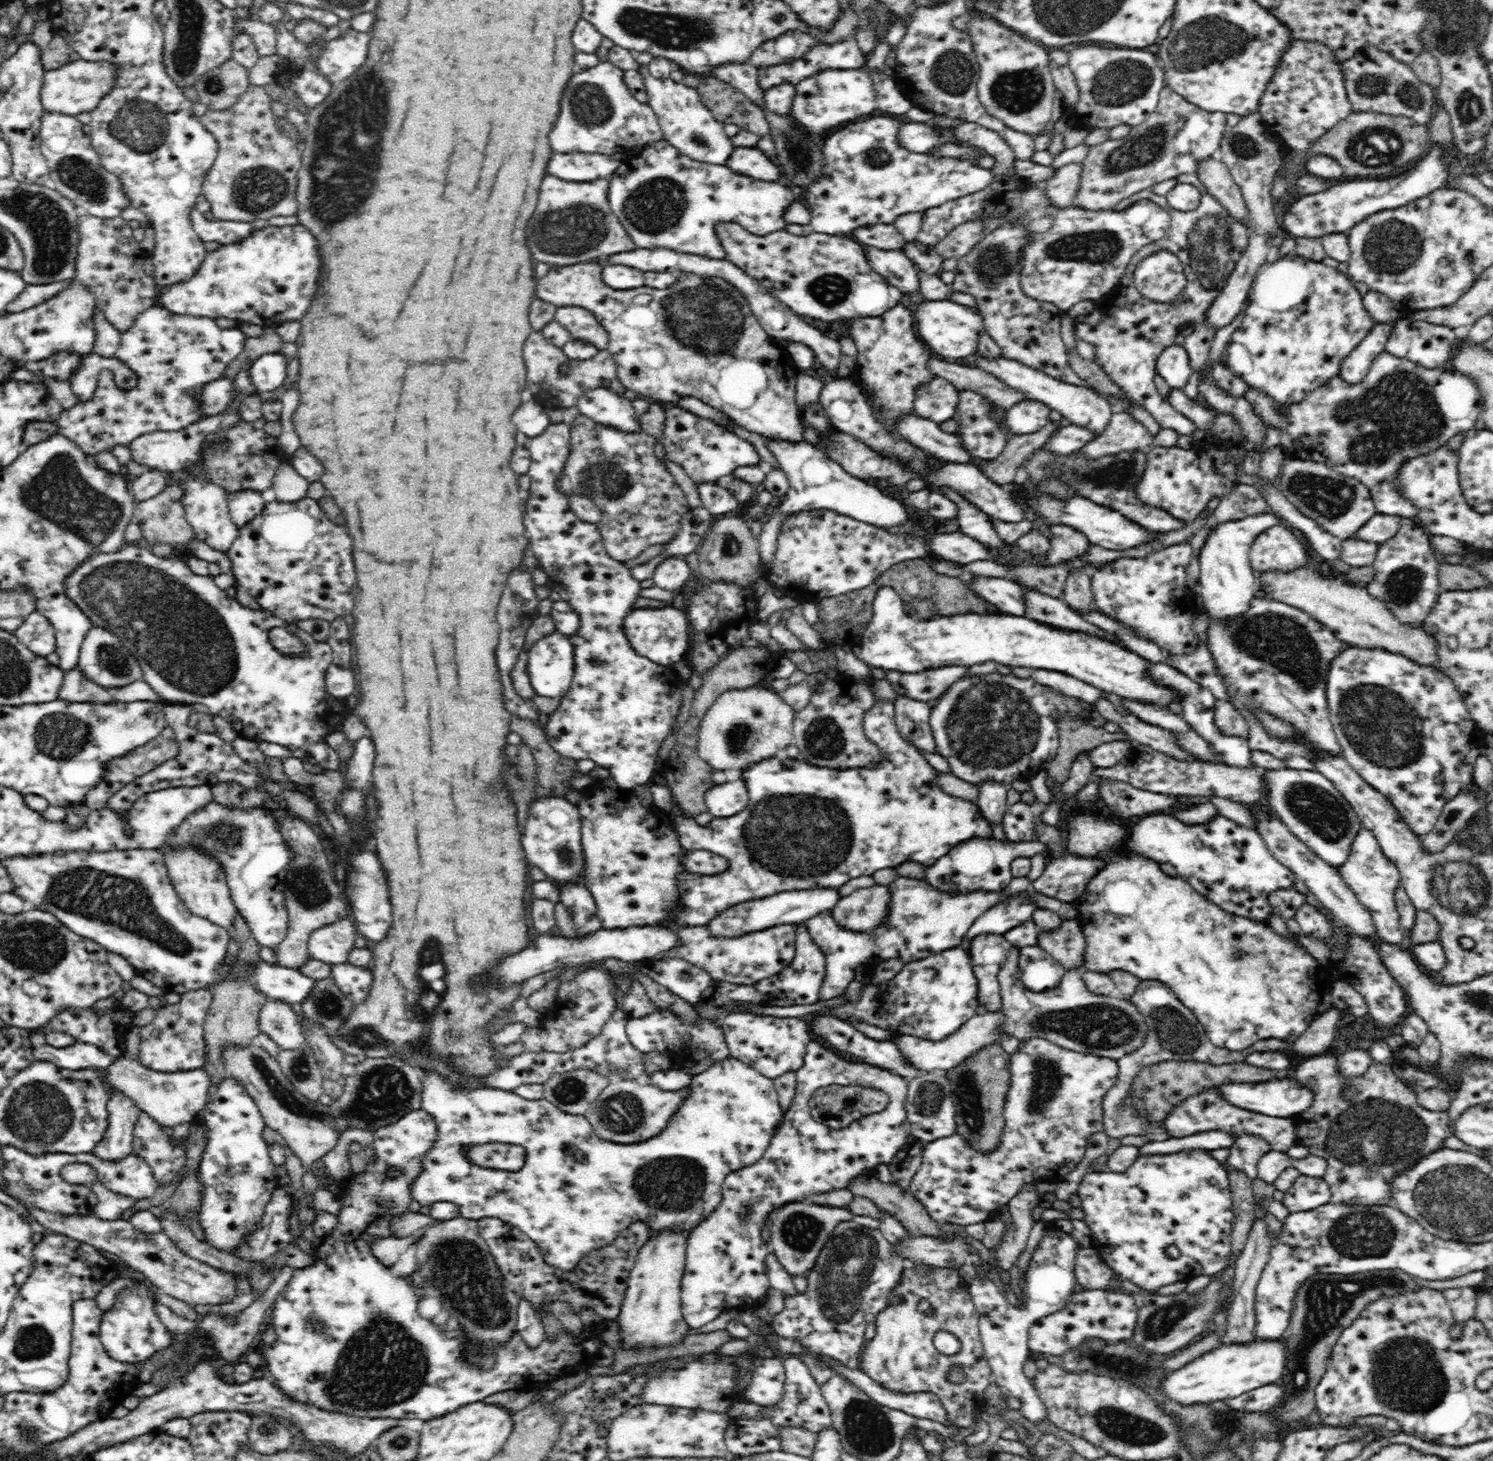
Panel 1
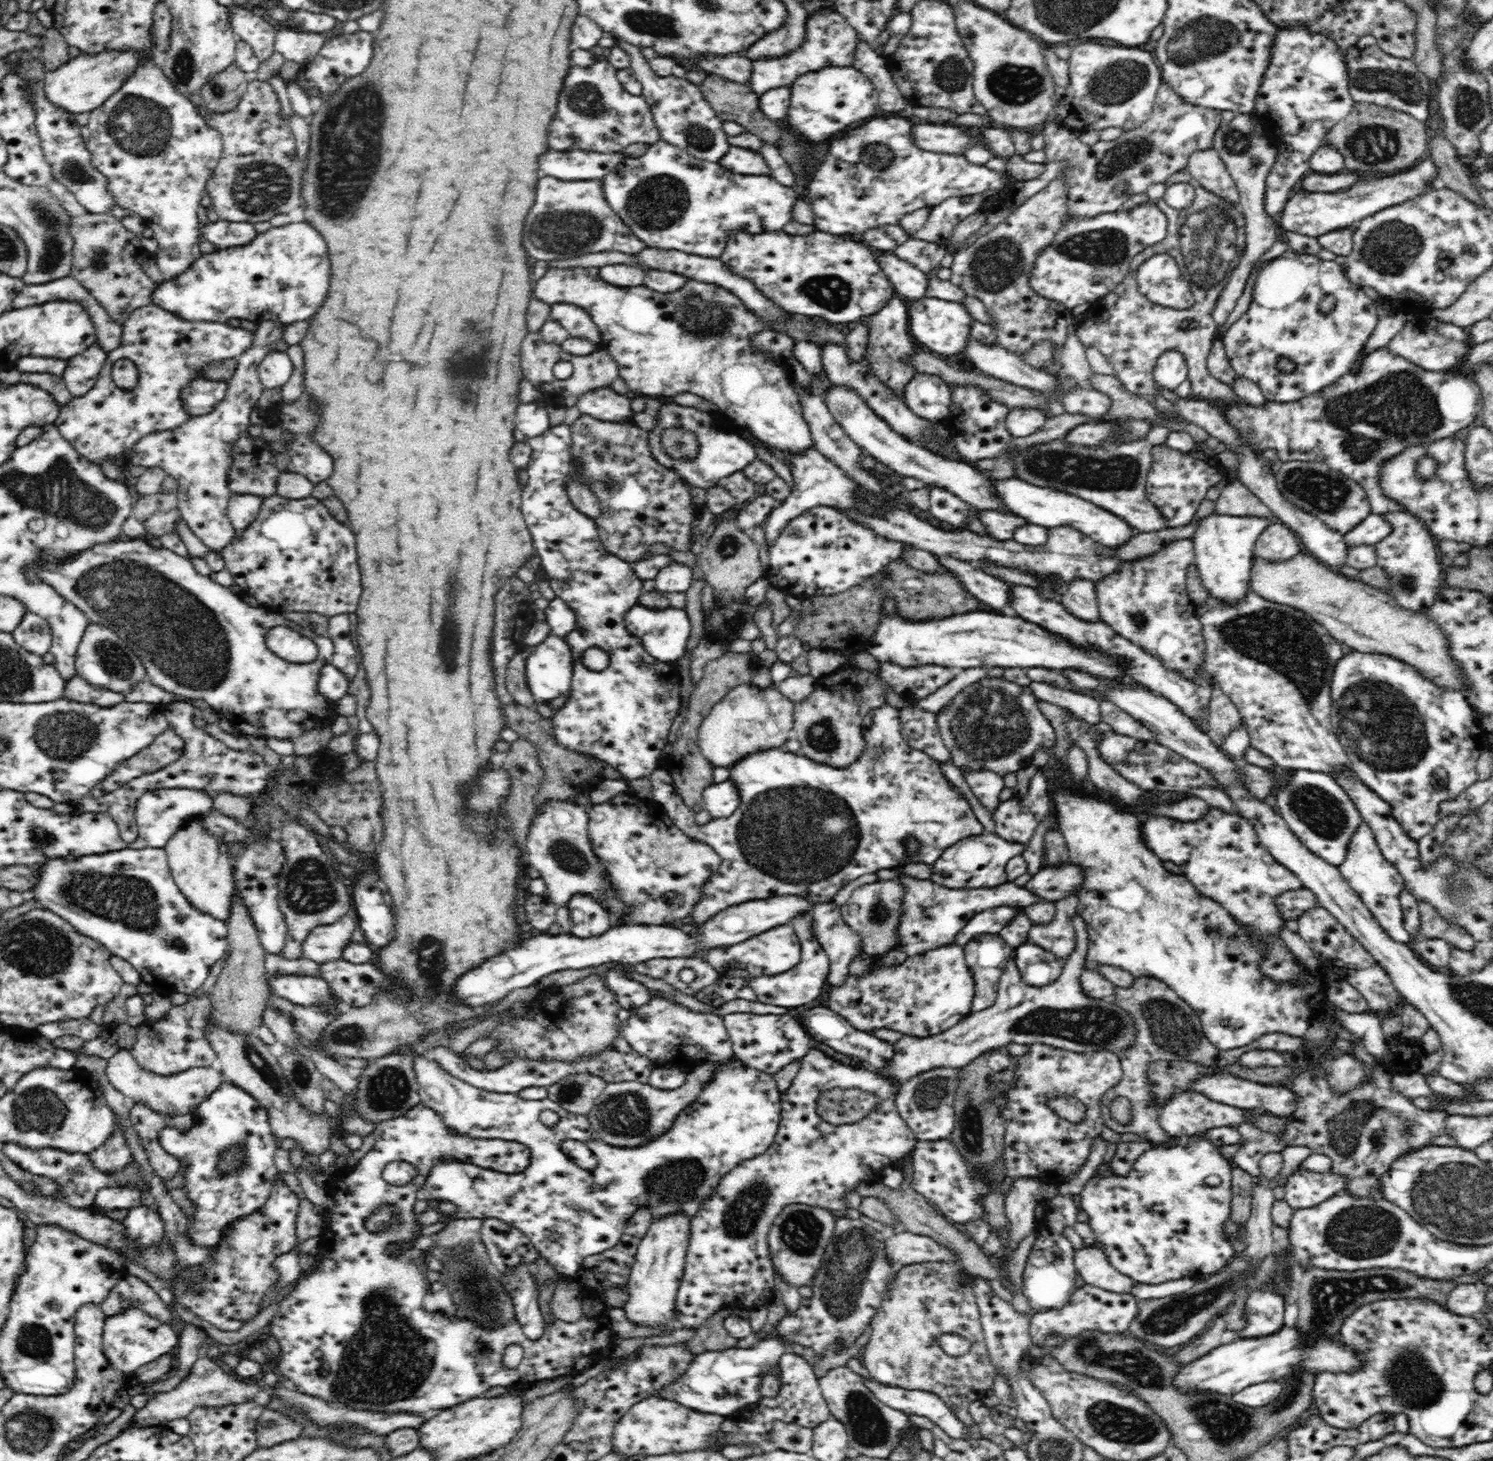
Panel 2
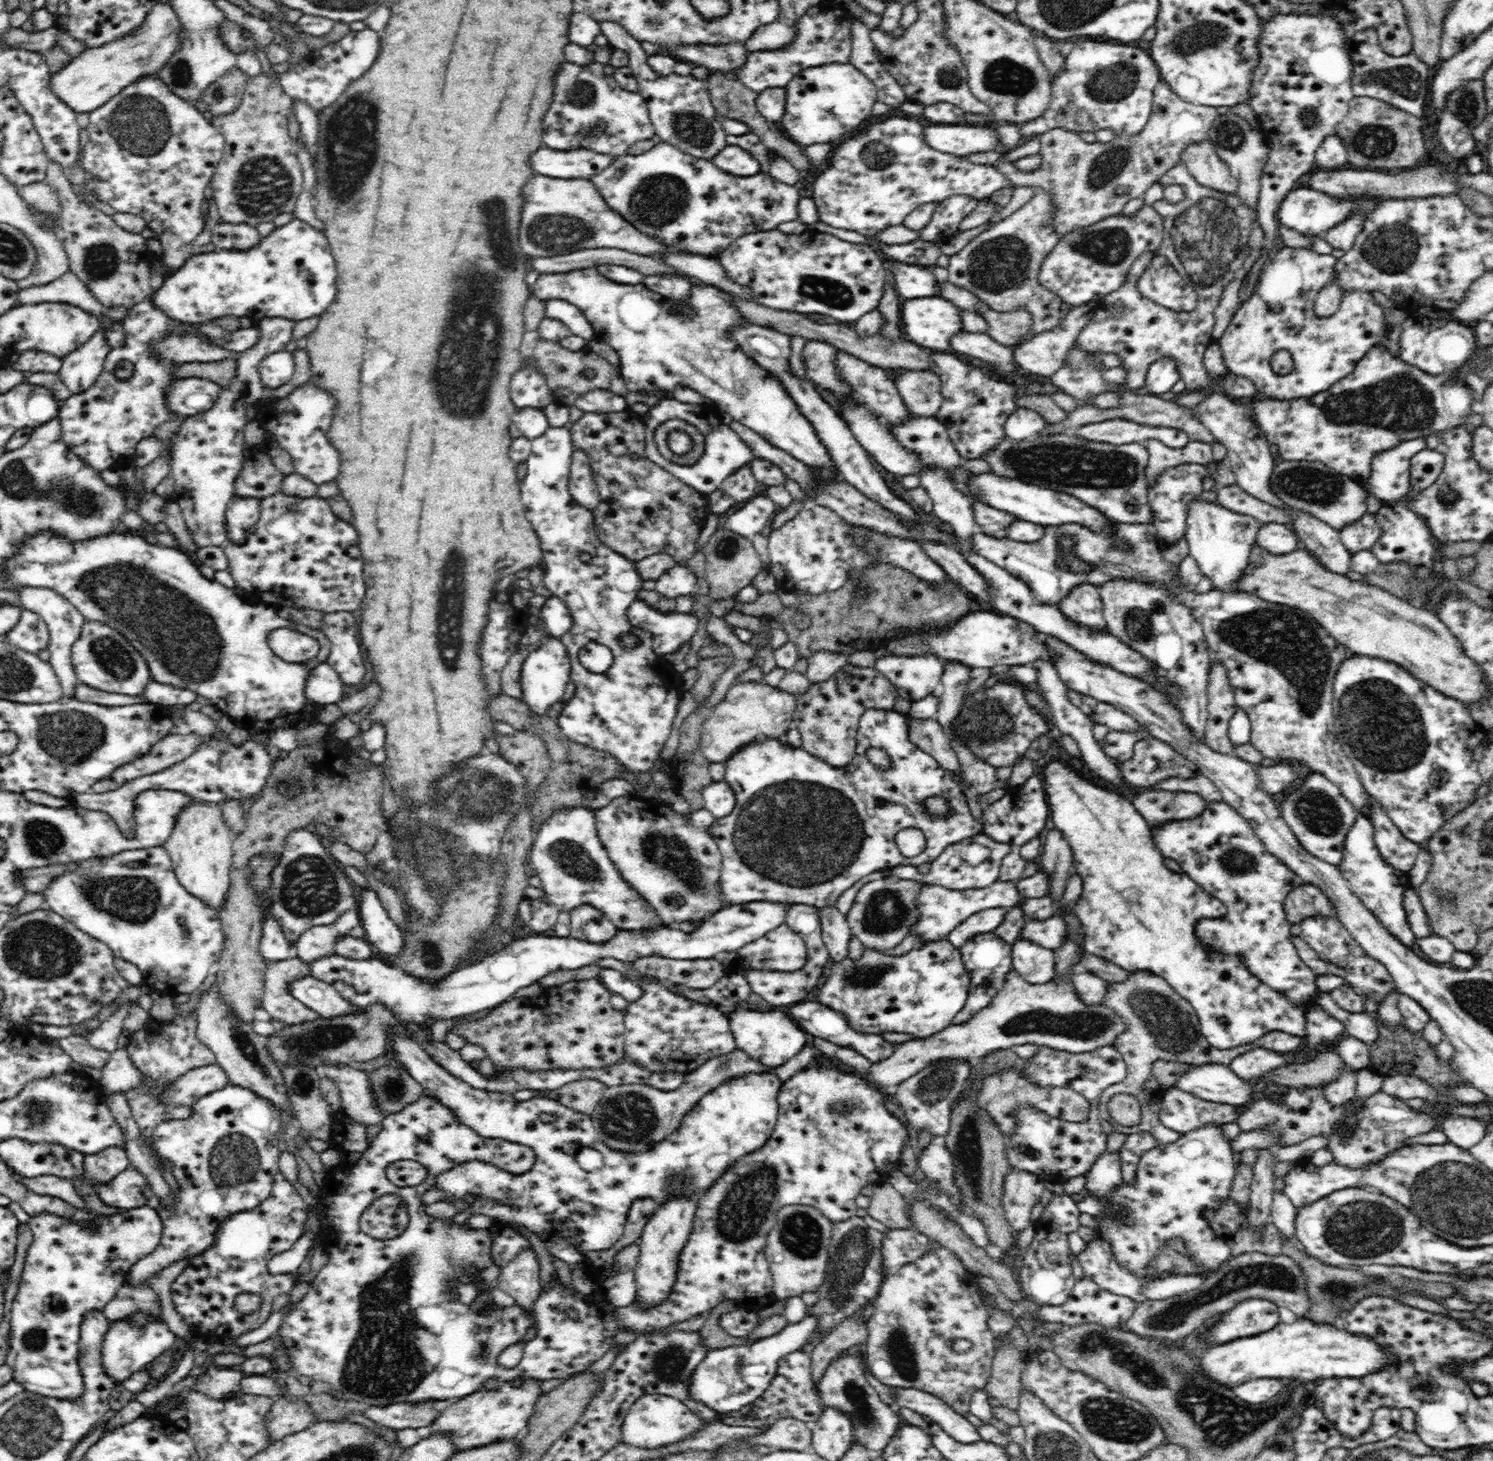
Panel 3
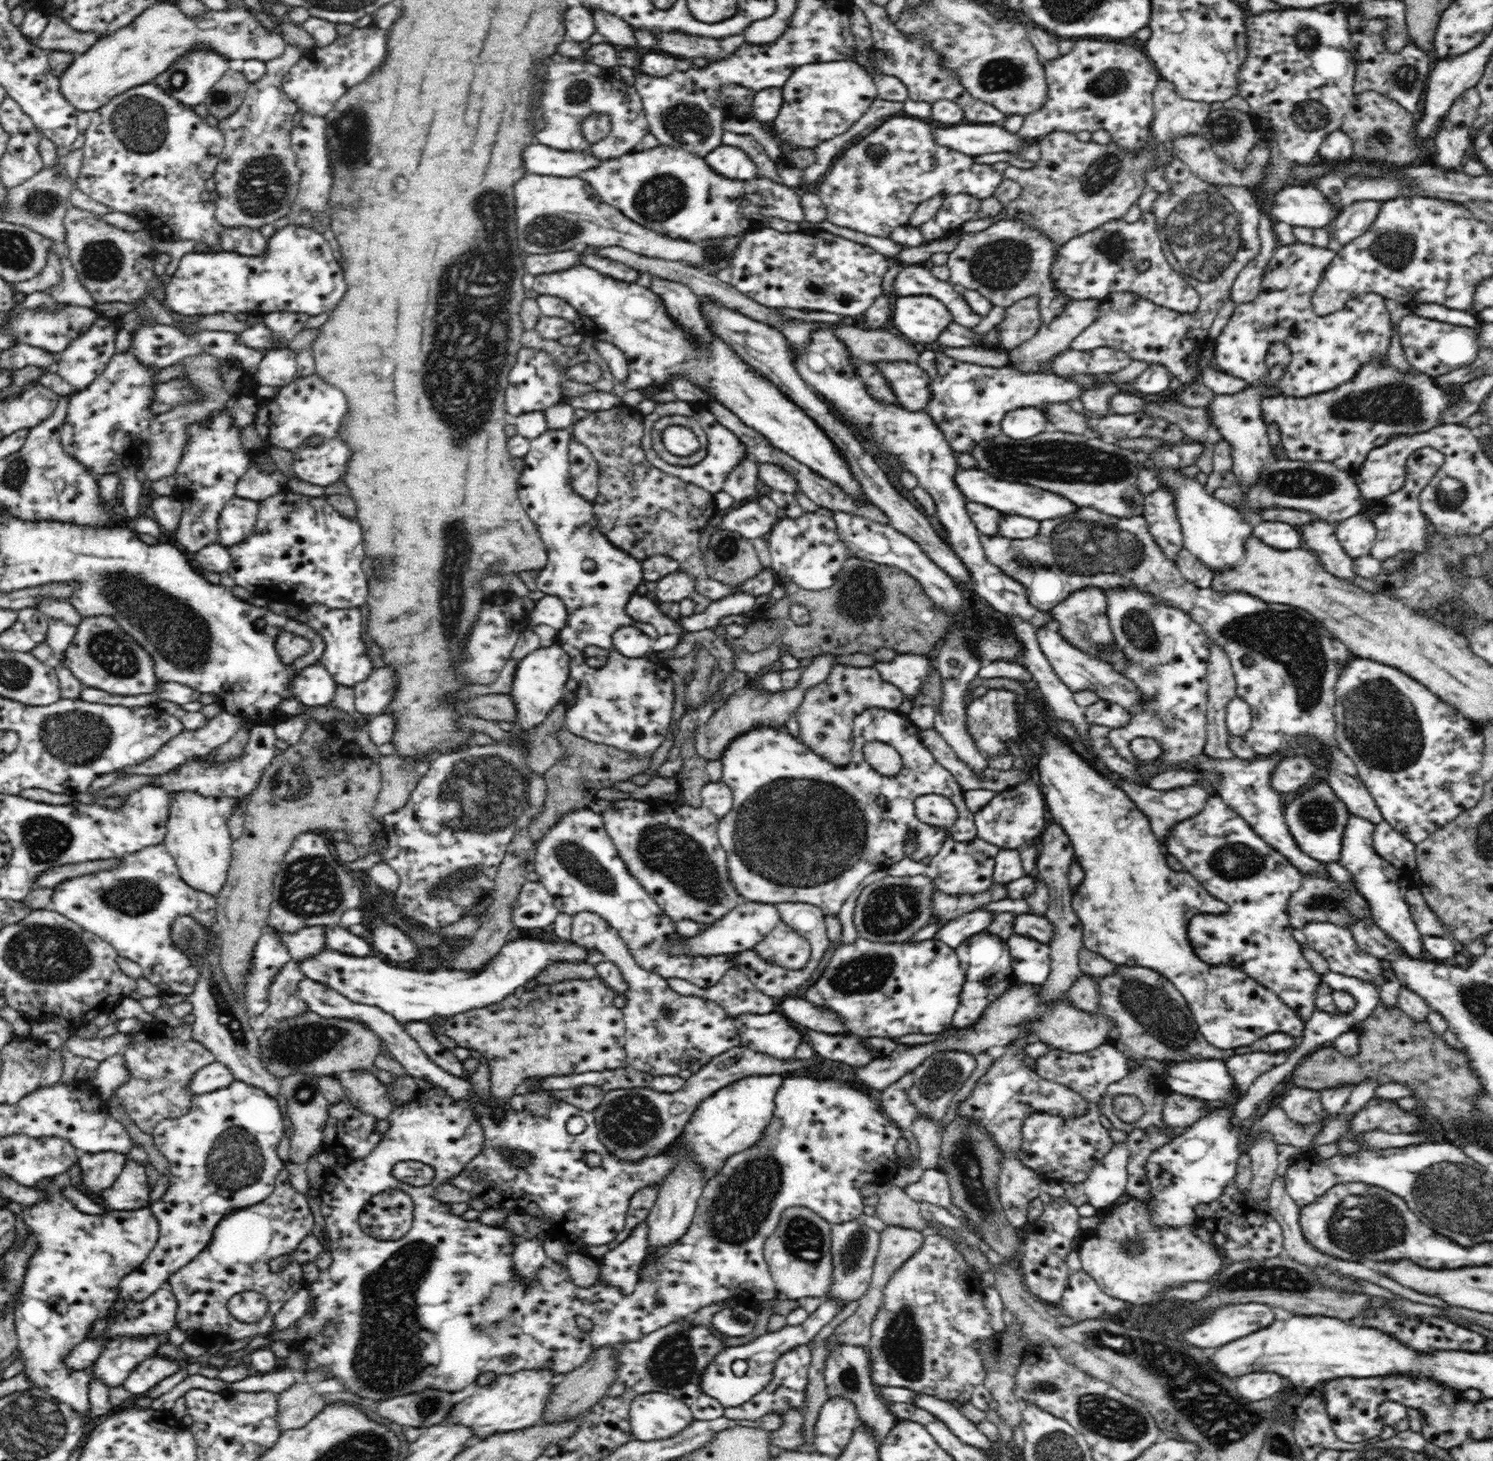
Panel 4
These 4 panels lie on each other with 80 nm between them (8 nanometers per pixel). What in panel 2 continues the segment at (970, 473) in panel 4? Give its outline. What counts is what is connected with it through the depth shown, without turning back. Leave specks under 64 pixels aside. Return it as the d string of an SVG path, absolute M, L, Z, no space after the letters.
M1010 478L1010 480L993 481L1001 501L1018 517L1028 523L1052 529L1058 526L1070 526L1088 535L1098 546L1110 547L1112 550L1126 544L1137 534L1129 523L1117 515L1103 510L1079 496L1059 492L1050 488L1033 486L1028 482Z

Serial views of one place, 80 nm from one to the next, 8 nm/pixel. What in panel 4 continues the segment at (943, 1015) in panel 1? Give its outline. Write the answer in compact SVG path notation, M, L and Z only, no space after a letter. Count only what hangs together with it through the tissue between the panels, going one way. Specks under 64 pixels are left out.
M858 938L856 944L836 948L830 964L804 996L812 1005L839 1014L850 1034L859 1037L898 1038L904 1034L941 1034L952 1027L953 1014L962 1000L966 971L962 969L956 950L937 939L916 944L882 944Z

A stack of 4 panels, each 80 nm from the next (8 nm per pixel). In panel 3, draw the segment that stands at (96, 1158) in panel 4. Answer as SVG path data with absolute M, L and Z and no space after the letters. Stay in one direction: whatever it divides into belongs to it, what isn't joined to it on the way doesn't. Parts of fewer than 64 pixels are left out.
M108 1146L96 1154L89 1154L84 1159L85 1178L100 1185L109 1183L120 1172L131 1167L123 1146Z

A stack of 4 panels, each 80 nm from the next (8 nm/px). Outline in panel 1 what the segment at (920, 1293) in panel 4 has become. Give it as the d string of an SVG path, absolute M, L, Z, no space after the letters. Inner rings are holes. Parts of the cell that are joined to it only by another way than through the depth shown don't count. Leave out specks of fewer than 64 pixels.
M906 1267L903 1270L902 1278L898 1286L894 1287L891 1306L886 1307L875 1318L876 1335L870 1339L863 1348L862 1358L859 1362L859 1368L866 1373L874 1382L880 1384L884 1389L902 1395L910 1393L932 1393L940 1399L944 1407L946 1419L949 1425L958 1426L960 1429L966 1429L972 1426L975 1420L975 1414L978 1410L983 1410L984 1399L983 1392L988 1388L991 1380L991 1368L985 1357L981 1334L979 1333L979 1314L973 1303L970 1293L965 1290L967 1283L963 1281L958 1273L958 1269L950 1267L933 1267L929 1277L922 1277L914 1271L914 1267ZM922 1302L928 1302L934 1308L934 1315L924 1314L924 1308L920 1308ZM938 1330L950 1332L960 1340L960 1350L956 1354L942 1354L936 1350L932 1342L932 1336ZM952 1366L960 1366L966 1374L962 1384L950 1384L946 1381L946 1374Z

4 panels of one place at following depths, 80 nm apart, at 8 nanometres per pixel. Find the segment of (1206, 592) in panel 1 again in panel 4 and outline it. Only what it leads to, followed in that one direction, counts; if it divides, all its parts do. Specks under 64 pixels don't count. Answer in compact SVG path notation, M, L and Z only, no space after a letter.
M1162 470L1162 484L1176 489L1175 502L1182 525L1183 548L1188 549L1212 574L1240 566L1245 558L1245 540L1253 535L1254 525L1239 510L1227 506L1215 496L1208 495L1197 480L1183 478L1174 470Z

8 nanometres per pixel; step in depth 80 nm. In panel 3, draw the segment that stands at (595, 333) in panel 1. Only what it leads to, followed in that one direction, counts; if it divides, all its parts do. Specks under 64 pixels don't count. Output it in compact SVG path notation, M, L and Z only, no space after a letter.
M563 300L545 302L546 316L564 323L572 335L580 336L587 341L596 338L593 326L588 322L582 310Z

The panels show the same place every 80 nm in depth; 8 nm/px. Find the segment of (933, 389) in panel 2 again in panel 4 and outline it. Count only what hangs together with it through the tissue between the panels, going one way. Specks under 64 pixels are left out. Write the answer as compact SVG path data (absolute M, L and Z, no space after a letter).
M904 361L874 365L891 384L900 405L910 412L925 412L933 394L930 375L922 366Z

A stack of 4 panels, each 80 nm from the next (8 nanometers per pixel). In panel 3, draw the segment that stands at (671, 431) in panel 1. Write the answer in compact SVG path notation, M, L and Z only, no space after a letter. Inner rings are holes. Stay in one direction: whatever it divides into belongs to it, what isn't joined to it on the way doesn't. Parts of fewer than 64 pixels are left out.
M662 399L649 409L649 413L650 417L645 422L645 446L648 459L666 471L669 471L676 480L682 480L686 485L704 493L707 497L716 490L719 490L726 478L729 478L740 468L744 468L750 464L754 459L752 448L742 441L735 430L732 430L728 425L720 421L714 409L707 410L702 405L686 404L678 402L676 399ZM674 418L684 420L688 424L696 426L704 435L704 438L706 438L704 453L694 465L674 464L674 462L669 462L664 456L661 456L658 451L657 443L654 440L654 431L660 424L667 420L674 420Z

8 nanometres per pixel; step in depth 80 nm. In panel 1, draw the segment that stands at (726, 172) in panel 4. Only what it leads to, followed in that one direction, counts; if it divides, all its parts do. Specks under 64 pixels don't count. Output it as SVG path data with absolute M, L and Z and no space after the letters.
M734 147L727 166L734 172L756 180L778 183L781 170L767 154L756 147Z

